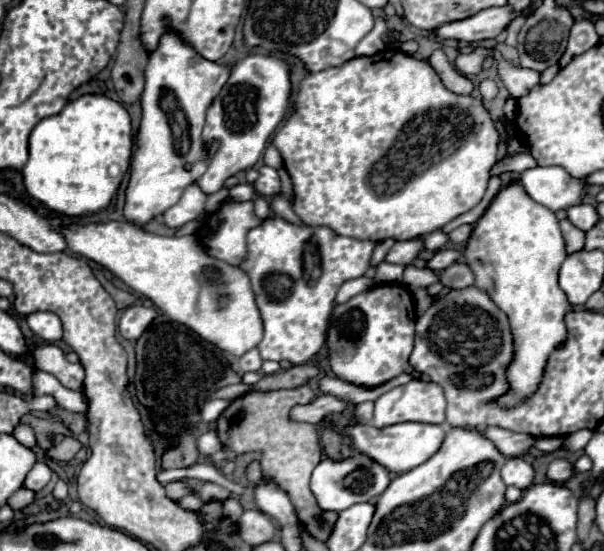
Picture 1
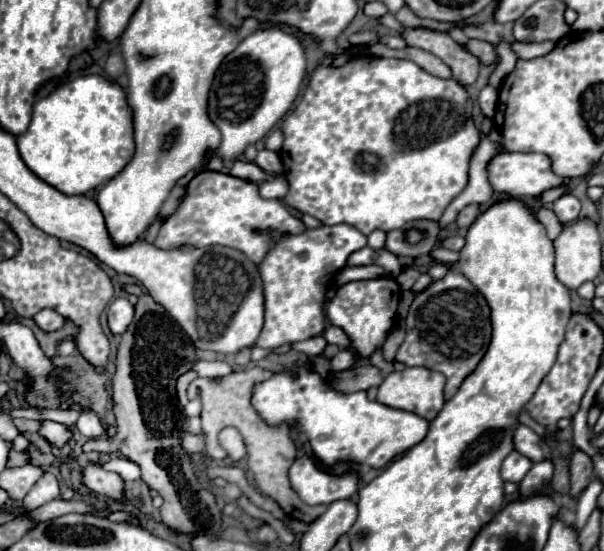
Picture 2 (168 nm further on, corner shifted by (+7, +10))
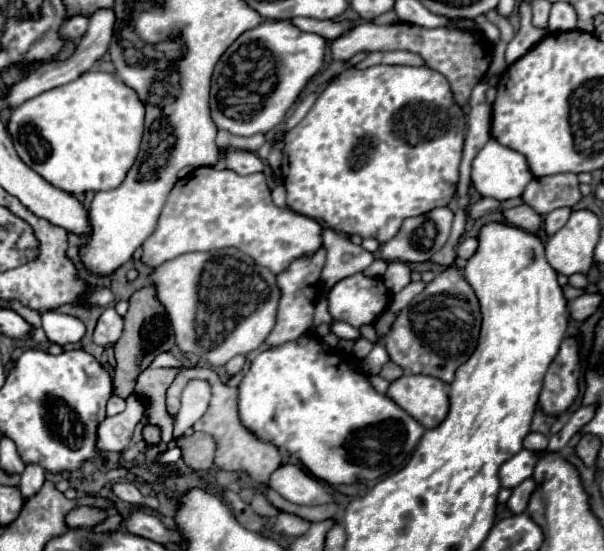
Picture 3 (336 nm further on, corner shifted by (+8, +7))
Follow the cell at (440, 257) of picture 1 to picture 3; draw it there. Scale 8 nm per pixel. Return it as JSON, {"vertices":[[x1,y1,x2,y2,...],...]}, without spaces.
{"vertices":[[469,237,469,239,465,239,465,241,461,241,461,243,457,245,457,257,469,259,469,257,475,255,477,247,479,247,479,241,477,241,475,237]]}

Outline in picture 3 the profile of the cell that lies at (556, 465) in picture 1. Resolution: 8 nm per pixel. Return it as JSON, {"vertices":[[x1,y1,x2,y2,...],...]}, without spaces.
{"vertices":[[527,479,519,487,515,487,513,493,511,493,511,497,509,497,509,501,507,501,507,509,511,513,523,513,525,507,527,507,527,503,529,503,529,497,531,497,533,489,535,489,533,479]]}

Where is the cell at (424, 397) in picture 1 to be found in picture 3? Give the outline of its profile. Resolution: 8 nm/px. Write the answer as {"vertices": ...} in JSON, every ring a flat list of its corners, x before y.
{"vertices":[[403,375,391,383,387,395,425,429,441,425,449,413,447,385,429,375]]}

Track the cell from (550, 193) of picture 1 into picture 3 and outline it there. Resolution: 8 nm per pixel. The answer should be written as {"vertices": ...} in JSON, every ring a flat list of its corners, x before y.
{"vertices":[[489,139,487,145,475,155,471,163,471,183,481,197,493,197,499,201,519,197,523,193,523,187,527,187,531,179,533,175,531,171,527,171,527,161,523,159,523,155,519,155,517,151,511,151,509,147,503,147,495,139]]}

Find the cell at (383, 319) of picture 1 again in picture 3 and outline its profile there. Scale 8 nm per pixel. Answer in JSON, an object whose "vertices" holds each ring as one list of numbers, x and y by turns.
{"vertices":[[363,273,341,279,327,295,329,313,335,321,345,321,353,327,371,325,389,303,389,291,381,279,365,277]]}

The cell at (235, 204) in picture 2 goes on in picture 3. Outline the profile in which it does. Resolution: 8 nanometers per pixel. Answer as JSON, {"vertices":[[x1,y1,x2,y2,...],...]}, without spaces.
{"vertices":[[197,167,171,189,155,233,143,243,141,261,153,269,183,253,237,247,279,275,295,259,313,257,323,247,321,231,323,225,315,219,273,205,263,173,237,175,231,169]]}

